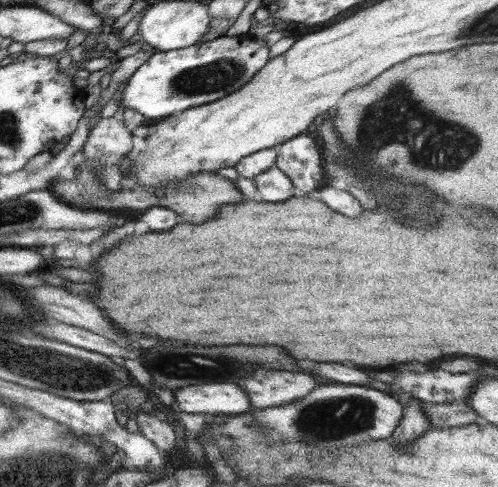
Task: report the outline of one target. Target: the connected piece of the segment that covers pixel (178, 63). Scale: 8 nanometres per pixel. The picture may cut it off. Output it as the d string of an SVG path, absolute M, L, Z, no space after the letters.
M221 36L203 44L190 46L186 49L167 52L156 51L151 58L138 67L130 76L126 88L119 94L120 101L125 107L131 108L151 119L163 119L178 115L185 110L216 102L248 85L262 66L270 62L270 48L266 41L249 36Z

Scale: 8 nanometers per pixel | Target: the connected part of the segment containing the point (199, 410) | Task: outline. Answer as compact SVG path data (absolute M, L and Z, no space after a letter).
M211 382L206 384L192 384L174 391L175 400L170 408L176 413L189 412L190 414L239 415L253 411L244 387L232 382Z

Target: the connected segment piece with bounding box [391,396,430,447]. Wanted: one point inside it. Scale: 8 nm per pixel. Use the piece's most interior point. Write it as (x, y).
(414, 422)

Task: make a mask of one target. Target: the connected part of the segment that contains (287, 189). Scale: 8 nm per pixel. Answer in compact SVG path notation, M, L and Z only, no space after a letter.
M276 166L258 174L254 178L254 183L266 202L282 202L288 198L301 196L300 190L294 186L290 177Z

